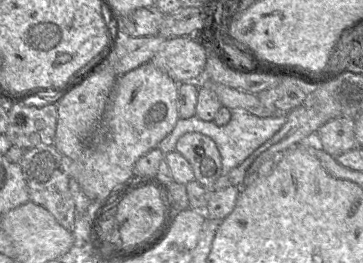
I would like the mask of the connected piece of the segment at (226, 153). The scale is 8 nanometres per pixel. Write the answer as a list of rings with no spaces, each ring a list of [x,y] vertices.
[[[241,108],[230,109],[230,113],[230,121],[223,126],[218,126],[213,121],[203,121],[196,115],[187,119],[179,118],[173,130],[156,147],[163,154],[167,154],[175,150],[177,140],[185,133],[201,133],[210,137],[215,142],[221,156],[221,175],[226,175],[231,169],[242,163],[258,147],[269,140],[286,122],[286,115],[261,118]]]

